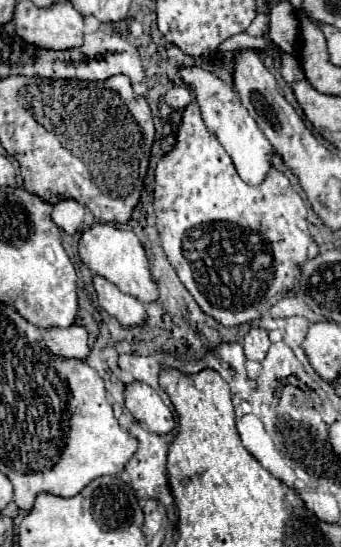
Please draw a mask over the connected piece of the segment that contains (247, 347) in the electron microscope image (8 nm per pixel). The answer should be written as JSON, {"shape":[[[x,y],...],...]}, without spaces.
{"shape":[[[251,328],[245,336],[243,336],[243,350],[245,350],[245,356],[247,360],[263,360],[267,356],[267,350],[271,346],[269,338],[267,338],[267,332],[261,330],[261,328]]]}

